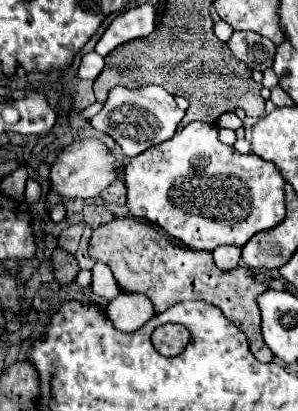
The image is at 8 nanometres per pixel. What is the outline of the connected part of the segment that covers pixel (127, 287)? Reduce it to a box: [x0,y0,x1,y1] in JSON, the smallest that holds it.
[88,219,274,363]

